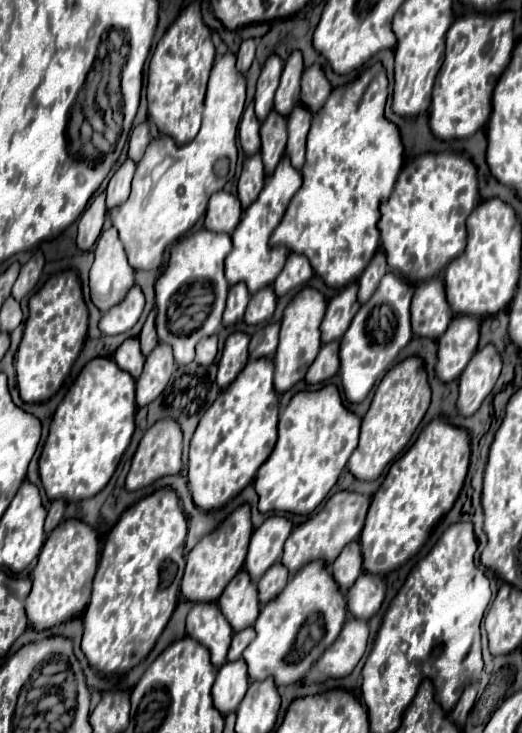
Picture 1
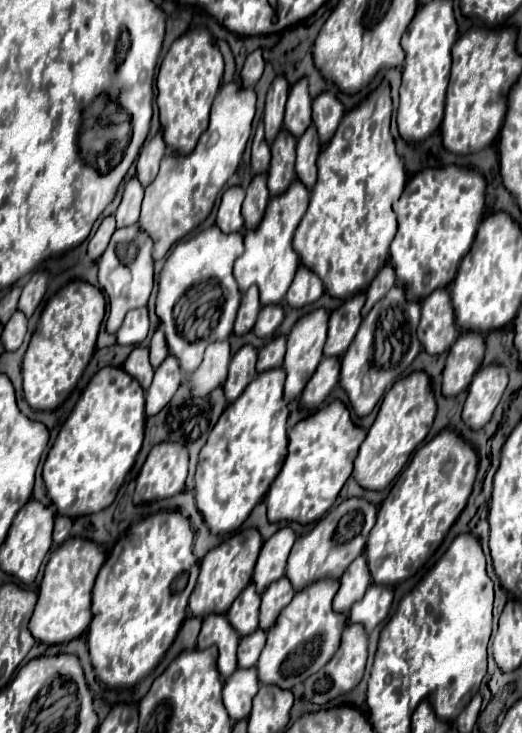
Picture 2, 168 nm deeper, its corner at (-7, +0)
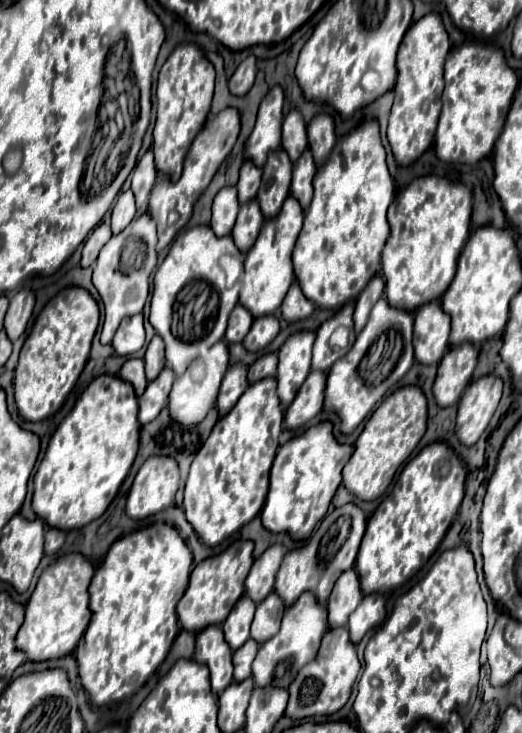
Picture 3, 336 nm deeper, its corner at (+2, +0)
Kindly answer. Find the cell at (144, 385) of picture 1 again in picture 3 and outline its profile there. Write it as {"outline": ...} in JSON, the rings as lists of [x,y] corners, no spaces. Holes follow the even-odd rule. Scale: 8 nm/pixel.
{"outline":[[[165,367],[157,379],[153,379],[145,393],[139,397],[139,423],[145,425],[149,421],[153,421],[157,417],[157,413],[167,405],[167,397],[169,397],[169,391],[171,391],[171,385],[173,385],[173,377],[175,373]]]}

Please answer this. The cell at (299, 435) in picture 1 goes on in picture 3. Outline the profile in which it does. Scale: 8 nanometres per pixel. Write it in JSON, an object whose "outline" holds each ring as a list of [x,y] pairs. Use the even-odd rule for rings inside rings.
{"outline":[[[321,421],[301,435],[289,439],[277,449],[271,483],[265,505],[261,509],[263,527],[279,533],[287,531],[295,541],[307,539],[315,525],[325,517],[329,503],[341,485],[341,469],[353,455],[351,445],[341,445],[333,435],[333,423]]]}

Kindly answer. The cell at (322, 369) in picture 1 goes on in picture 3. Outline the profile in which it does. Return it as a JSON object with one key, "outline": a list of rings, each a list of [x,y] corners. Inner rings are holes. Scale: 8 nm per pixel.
{"outline":[[[311,371],[301,385],[297,397],[289,405],[285,413],[285,425],[287,429],[297,429],[305,425],[309,419],[313,419],[321,407],[323,407],[323,391],[325,391],[325,379],[327,375],[321,371]]]}

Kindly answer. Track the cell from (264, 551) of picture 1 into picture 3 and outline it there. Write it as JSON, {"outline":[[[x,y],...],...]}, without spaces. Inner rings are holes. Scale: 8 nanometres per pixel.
{"outline":[[[275,543],[271,547],[267,547],[261,557],[255,559],[255,563],[245,579],[245,595],[249,595],[255,603],[263,601],[273,591],[275,575],[277,575],[283,555],[285,555],[283,545]]]}

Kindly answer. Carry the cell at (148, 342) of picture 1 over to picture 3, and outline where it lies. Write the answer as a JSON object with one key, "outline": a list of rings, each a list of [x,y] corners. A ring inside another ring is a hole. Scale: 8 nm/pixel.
{"outline":[[[155,335],[151,339],[151,343],[147,345],[147,351],[145,351],[145,373],[147,373],[147,379],[153,381],[163,367],[165,367],[165,345],[163,345],[163,339],[159,335]]]}

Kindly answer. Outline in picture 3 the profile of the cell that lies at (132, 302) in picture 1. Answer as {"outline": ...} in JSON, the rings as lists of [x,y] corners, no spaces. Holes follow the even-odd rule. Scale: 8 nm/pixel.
{"outline":[[[143,315],[125,317],[113,337],[113,349],[117,355],[131,355],[139,351],[145,343],[145,329],[143,329]]]}

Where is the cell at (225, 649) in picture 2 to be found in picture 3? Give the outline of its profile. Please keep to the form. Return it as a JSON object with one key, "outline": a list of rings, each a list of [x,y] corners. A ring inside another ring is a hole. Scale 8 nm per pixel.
{"outline":[[[209,625],[197,633],[195,657],[197,663],[203,663],[211,671],[213,693],[221,693],[229,681],[233,681],[233,665],[231,665],[231,649],[223,639],[219,625]]]}

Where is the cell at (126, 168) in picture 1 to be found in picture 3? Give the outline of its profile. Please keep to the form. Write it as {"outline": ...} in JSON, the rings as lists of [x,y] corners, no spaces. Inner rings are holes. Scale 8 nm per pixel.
{"outline":[[[123,191],[111,211],[111,229],[113,229],[113,235],[121,233],[121,229],[125,229],[131,219],[135,217],[135,197],[133,197],[133,191]]]}

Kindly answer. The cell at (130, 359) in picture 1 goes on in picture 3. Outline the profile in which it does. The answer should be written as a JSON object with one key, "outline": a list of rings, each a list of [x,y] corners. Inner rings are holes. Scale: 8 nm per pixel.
{"outline":[[[127,359],[119,371],[119,377],[123,381],[129,381],[135,387],[135,393],[141,395],[147,387],[147,377],[143,371],[143,361],[141,359]]]}

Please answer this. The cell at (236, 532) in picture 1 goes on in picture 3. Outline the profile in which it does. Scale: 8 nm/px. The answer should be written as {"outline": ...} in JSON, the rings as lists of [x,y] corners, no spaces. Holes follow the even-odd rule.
{"outline":[[[237,539],[223,553],[213,555],[197,563],[191,573],[189,587],[177,605],[177,617],[183,629],[201,631],[205,625],[219,625],[229,615],[229,609],[237,603],[237,599],[245,593],[243,581],[253,565],[253,541]]]}

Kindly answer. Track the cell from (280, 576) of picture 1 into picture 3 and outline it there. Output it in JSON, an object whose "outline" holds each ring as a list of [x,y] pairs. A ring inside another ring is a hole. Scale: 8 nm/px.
{"outline":[[[275,591],[269,593],[269,597],[265,597],[261,603],[257,603],[255,619],[251,623],[251,637],[257,643],[263,643],[269,637],[273,637],[281,625],[283,613],[285,613],[283,599]]]}

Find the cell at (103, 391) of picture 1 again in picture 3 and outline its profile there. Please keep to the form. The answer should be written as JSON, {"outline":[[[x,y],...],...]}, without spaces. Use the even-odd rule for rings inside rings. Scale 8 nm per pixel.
{"outline":[[[99,375],[53,433],[33,477],[33,511],[57,529],[79,529],[101,517],[127,477],[139,447],[137,395],[117,375]]]}

